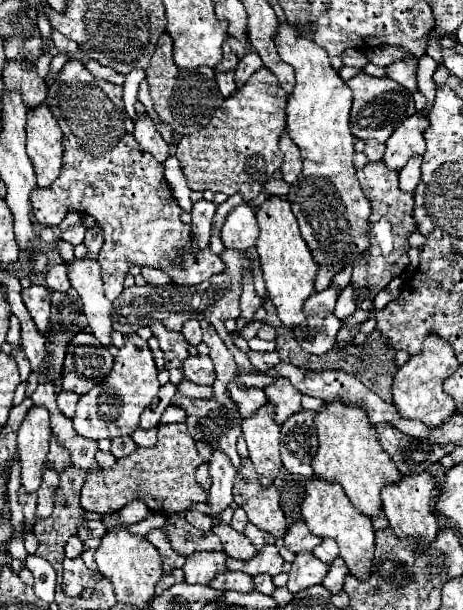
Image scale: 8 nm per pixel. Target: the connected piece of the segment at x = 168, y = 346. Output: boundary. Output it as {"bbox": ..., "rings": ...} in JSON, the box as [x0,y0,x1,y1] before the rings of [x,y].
{"bbox":[150,322,188,386],"rings":[[[154,322],[150,328],[152,328],[156,340],[160,342],[160,350],[164,352],[166,370],[170,372],[170,382],[178,386],[184,380],[182,360],[186,360],[186,356],[188,356],[188,342],[184,340],[184,336],[180,332],[170,332],[160,322]]]}

